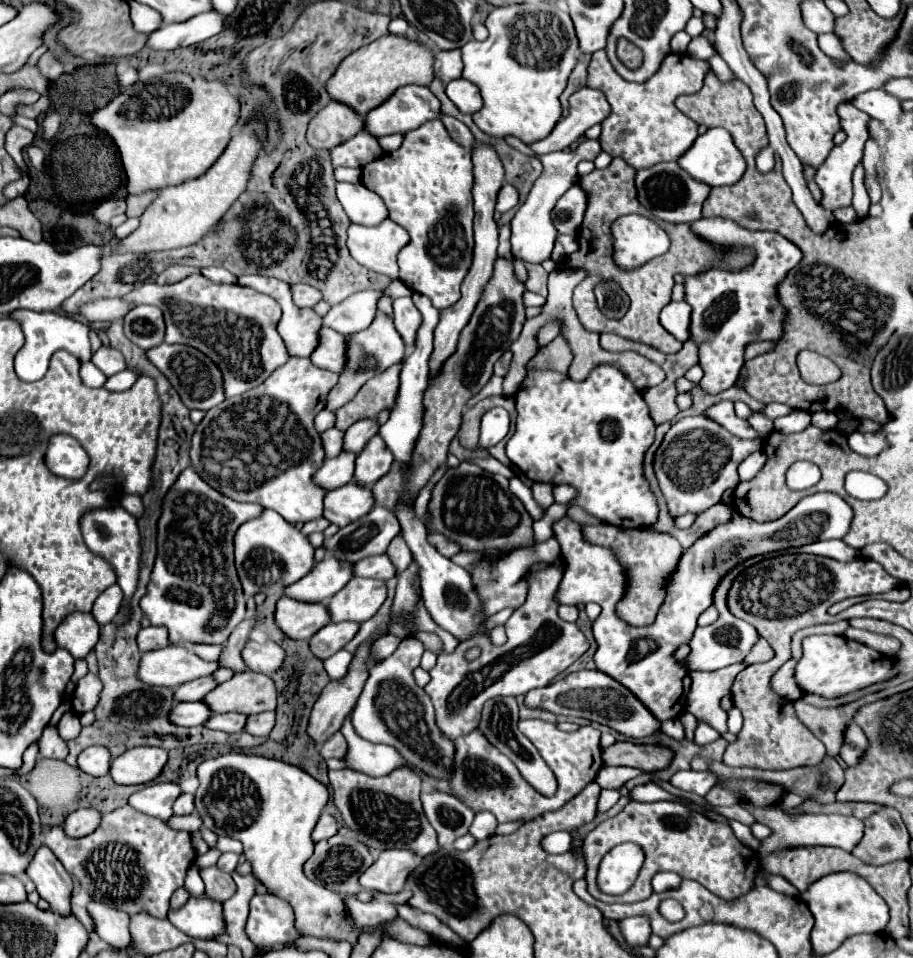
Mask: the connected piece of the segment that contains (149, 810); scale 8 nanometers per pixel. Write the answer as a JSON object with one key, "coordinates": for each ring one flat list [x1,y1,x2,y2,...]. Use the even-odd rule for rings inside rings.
{"coordinates":[[154,783,130,795,128,803,144,815,166,821,172,817,172,805,180,793,182,789,178,783]]}

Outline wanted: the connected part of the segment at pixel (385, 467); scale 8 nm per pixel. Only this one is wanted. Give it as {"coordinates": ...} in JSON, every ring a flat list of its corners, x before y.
{"coordinates":[[374,435,356,459,354,479,366,487,372,487,378,479,382,479,390,471,392,463,394,463,394,457,388,451,386,443,382,441,380,435]]}

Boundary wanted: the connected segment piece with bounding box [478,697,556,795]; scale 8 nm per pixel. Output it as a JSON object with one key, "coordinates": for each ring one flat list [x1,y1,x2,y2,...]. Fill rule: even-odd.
{"coordinates":[[496,697,496,699,490,699,488,703,484,703,478,731,482,731,482,735,496,749,500,749,510,761,516,763,516,767,520,769,522,777,532,787,536,787,536,791,540,791,542,795,552,795,552,791,556,791,556,777,554,777,554,773,546,767,544,759,536,751,536,747,518,731,518,703,516,703,514,697]]}

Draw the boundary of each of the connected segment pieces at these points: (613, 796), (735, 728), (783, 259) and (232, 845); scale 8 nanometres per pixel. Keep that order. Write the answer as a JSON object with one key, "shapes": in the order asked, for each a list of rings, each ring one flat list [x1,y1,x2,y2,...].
{"shapes":[[[602,789,598,799,598,811,608,811,620,799,620,791,616,789]],[[734,707,728,712,727,725,728,731,734,733,734,735,740,731,740,727,742,727,742,713,738,708]],[[702,217,692,223,692,231,712,243,724,247,752,247,756,261,738,271,706,271,702,275,686,277,686,301,692,307,690,333,700,349,700,365,704,377,700,387,708,393,720,393,734,385,740,367,744,365,744,347,758,339,776,341,782,335,782,323,786,317,784,307,780,307,776,297,776,285,786,277,786,273,802,261,802,251,772,231,750,231,740,227,736,221,726,217]],[[218,837,218,845,216,845,222,853,226,851,234,851,234,853,242,853,242,843,240,841,234,841,230,837]]]}

